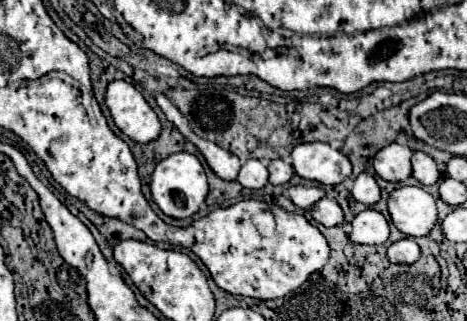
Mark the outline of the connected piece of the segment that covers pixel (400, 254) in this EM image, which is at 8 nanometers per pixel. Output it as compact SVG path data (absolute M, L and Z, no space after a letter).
M403 238L387 248L387 258L393 264L413 264L419 258L419 246L411 238Z

